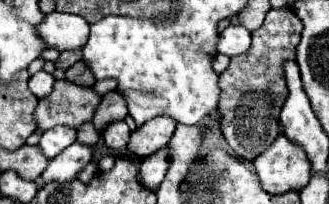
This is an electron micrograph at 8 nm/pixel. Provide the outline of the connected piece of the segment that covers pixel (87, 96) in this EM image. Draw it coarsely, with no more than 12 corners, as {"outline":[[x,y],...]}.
{"outline":[[57,81],[39,101],[41,131],[79,129],[91,121],[101,95],[91,87]]}

